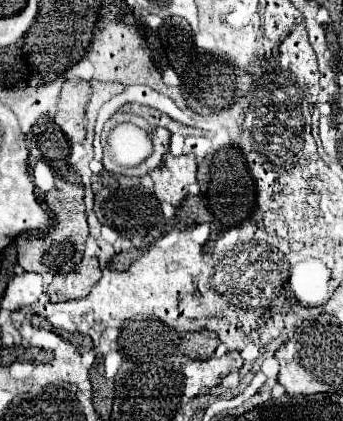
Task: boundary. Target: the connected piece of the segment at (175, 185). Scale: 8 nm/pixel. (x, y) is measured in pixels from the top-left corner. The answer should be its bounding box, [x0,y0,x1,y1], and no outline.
[150,153,196,207]

